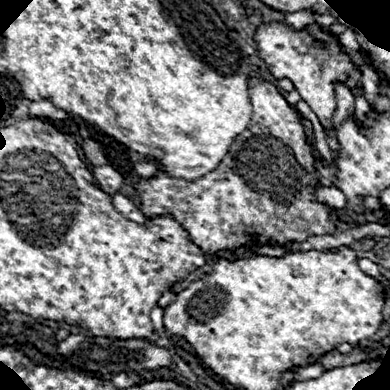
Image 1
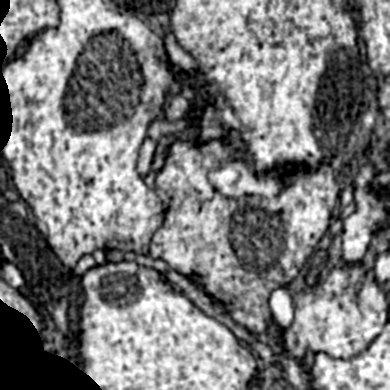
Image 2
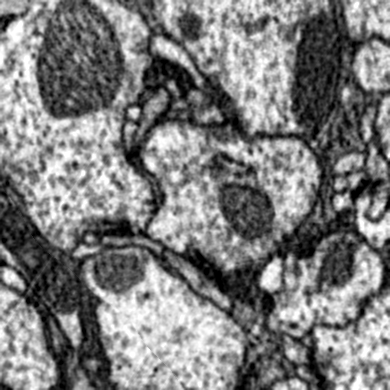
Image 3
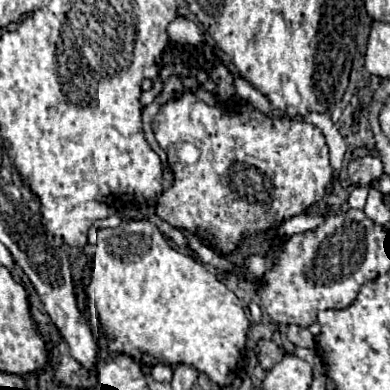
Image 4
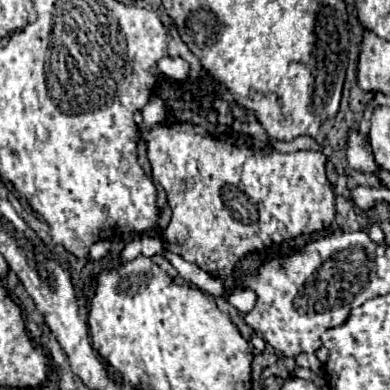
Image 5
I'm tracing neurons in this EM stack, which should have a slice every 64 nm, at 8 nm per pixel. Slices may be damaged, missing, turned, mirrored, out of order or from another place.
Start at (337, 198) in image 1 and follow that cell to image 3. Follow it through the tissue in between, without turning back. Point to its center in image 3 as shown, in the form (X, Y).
(268, 280)

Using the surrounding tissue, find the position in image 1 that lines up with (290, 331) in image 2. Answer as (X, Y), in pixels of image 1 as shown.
(347, 206)

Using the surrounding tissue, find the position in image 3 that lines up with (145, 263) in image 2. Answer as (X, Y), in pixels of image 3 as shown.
(141, 243)

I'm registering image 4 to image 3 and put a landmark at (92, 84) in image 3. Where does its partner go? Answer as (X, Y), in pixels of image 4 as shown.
(109, 56)

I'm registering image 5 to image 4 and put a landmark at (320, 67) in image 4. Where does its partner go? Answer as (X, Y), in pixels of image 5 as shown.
(314, 88)

